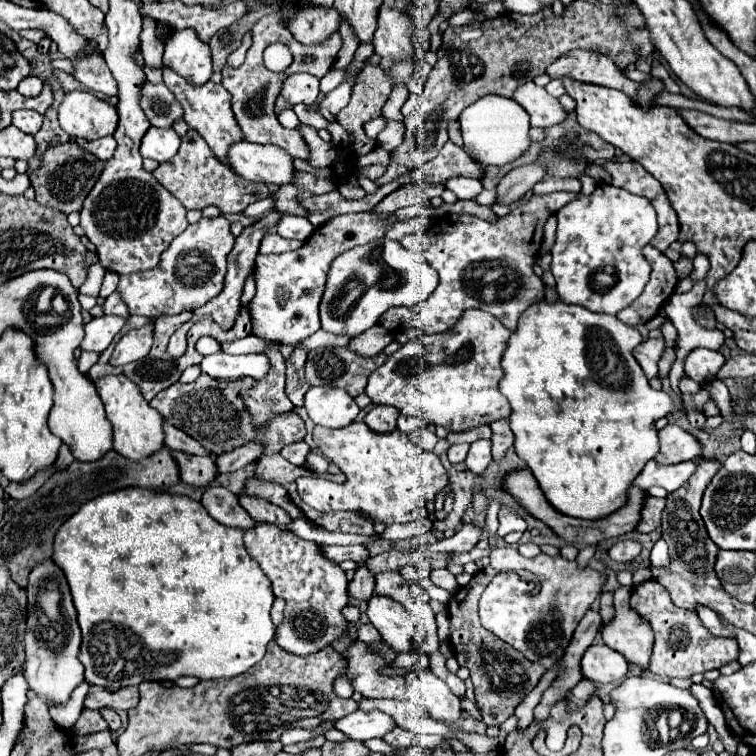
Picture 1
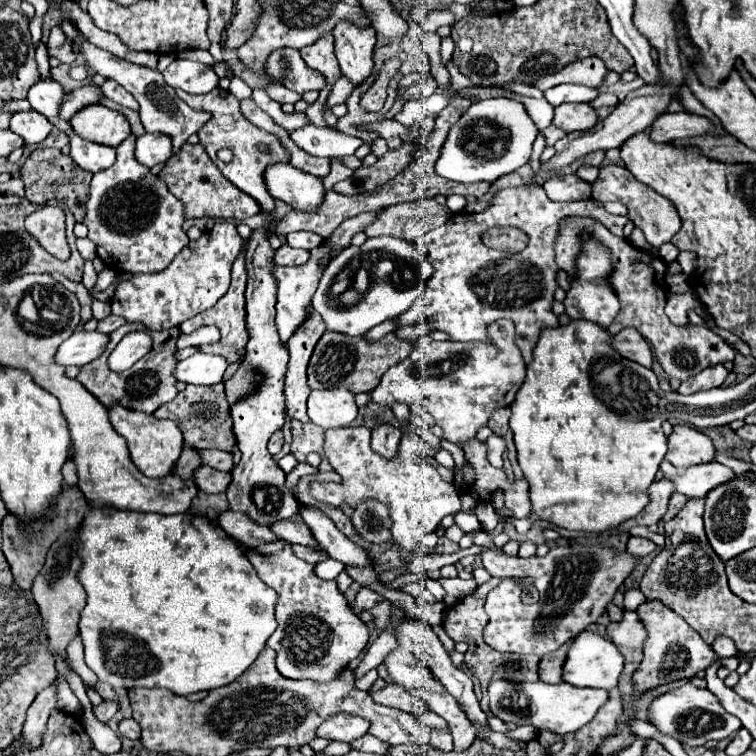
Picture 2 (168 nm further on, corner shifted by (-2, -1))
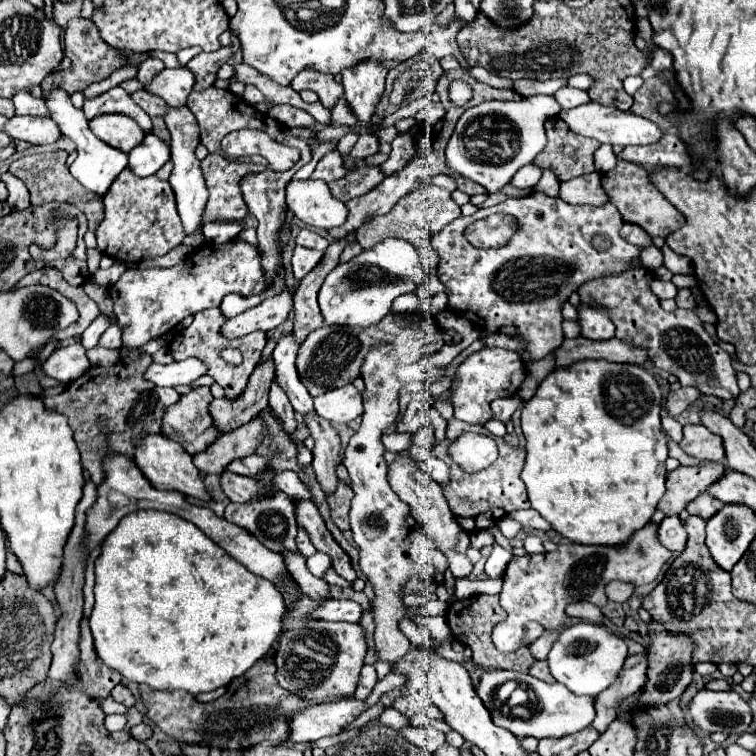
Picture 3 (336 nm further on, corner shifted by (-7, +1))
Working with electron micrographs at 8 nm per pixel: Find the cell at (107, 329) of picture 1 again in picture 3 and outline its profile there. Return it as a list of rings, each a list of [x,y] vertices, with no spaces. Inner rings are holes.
[[[72,343],[64,349],[56,349],[42,363],[42,373],[60,383],[72,383],[74,379],[84,375],[88,369],[90,369],[90,361],[86,357],[82,343]]]

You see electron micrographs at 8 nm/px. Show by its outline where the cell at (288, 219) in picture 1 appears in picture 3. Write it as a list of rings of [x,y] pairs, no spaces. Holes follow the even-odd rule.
[[[302,229],[296,237],[296,243],[306,249],[320,249],[320,251],[324,251],[328,247],[328,239],[312,229]]]

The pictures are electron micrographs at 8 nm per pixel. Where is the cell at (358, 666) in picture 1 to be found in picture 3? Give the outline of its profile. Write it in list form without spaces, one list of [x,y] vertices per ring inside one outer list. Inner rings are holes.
[[[404,695],[394,701],[394,709],[404,713],[410,719],[410,725],[414,727],[434,727],[442,733],[448,733],[450,727],[444,721],[444,715],[432,701],[418,695]]]

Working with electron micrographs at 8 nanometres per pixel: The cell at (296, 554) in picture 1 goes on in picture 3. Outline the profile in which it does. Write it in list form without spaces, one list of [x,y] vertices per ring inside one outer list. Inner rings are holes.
[[[304,595],[304,601],[300,601],[300,609],[296,609],[296,613],[286,611],[282,621],[286,633],[282,635],[274,663],[280,687],[300,699],[326,705],[354,697],[354,691],[360,683],[360,669],[364,665],[366,639],[364,629],[358,623],[328,623],[306,619],[304,615],[314,611],[318,605],[318,601],[308,601]]]

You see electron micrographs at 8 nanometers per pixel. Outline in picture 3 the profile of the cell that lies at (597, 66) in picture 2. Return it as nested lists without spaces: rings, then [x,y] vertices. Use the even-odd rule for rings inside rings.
[[[516,79],[514,81],[514,91],[520,93],[522,97],[536,95],[536,93],[554,95],[564,85],[566,85],[566,79],[564,81],[528,81],[528,79]]]

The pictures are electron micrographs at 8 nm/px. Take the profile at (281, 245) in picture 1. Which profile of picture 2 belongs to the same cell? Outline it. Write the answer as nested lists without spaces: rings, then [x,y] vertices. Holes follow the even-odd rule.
[[[281,245],[275,251],[273,259],[277,265],[299,265],[299,263],[305,263],[309,259],[309,253],[305,249],[293,249],[289,245]]]

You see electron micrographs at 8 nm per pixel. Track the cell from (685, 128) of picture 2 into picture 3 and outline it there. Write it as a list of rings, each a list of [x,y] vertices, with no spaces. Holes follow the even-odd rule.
[[[594,101],[578,105],[568,111],[562,111],[560,117],[566,121],[566,125],[574,133],[584,135],[584,137],[592,137],[600,143],[610,143],[610,145],[622,145],[622,147],[626,147],[626,145],[652,145],[662,135],[660,127],[656,123],[652,123],[640,115],[634,115],[630,111],[618,111],[618,109],[612,109],[612,107],[594,103]]]

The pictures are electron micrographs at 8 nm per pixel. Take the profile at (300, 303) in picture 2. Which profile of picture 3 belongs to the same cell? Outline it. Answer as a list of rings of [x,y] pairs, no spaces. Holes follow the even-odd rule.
[[[284,291],[284,293],[280,293],[280,297],[266,299],[260,305],[228,319],[220,327],[220,335],[228,337],[228,339],[238,339],[238,337],[244,337],[246,333],[252,333],[256,329],[272,331],[284,323],[290,309],[292,309],[292,297],[288,291]]]

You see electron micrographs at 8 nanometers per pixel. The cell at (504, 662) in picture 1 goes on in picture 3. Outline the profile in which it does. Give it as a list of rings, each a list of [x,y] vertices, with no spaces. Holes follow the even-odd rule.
[[[474,595],[470,599],[452,603],[446,611],[446,621],[452,629],[452,635],[456,637],[456,641],[460,641],[472,649],[472,659],[476,665],[490,667],[490,669],[492,667],[494,669],[514,669],[520,673],[528,673],[528,669],[534,663],[534,657],[530,657],[530,651],[528,651],[528,645],[522,645],[514,653],[500,653],[492,643],[492,637],[490,637],[492,629],[504,619],[506,619],[506,611],[502,609],[498,595]]]

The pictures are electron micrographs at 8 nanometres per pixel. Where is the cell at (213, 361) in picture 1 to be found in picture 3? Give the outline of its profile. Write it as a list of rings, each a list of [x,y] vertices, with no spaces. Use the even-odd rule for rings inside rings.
[[[196,359],[174,361],[170,365],[152,363],[144,371],[144,379],[152,381],[158,387],[178,387],[178,385],[192,385],[198,377],[204,375],[204,363]]]

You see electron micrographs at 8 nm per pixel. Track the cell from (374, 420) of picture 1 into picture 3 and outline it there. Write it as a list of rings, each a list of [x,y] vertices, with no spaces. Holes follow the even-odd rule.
[[[402,453],[402,457],[398,461],[394,461],[390,467],[390,473],[388,473],[388,481],[392,485],[392,489],[398,493],[398,497],[410,507],[412,511],[412,517],[422,525],[422,529],[426,531],[426,535],[432,539],[434,547],[438,551],[442,551],[448,559],[448,569],[452,571],[452,575],[458,579],[458,577],[468,577],[472,573],[472,563],[466,555],[462,553],[456,553],[456,543],[458,543],[458,535],[462,533],[460,525],[456,523],[456,519],[452,517],[452,511],[448,507],[448,501],[444,501],[444,495],[442,495],[442,487],[430,479],[426,473],[422,473],[416,465],[416,461],[412,461],[406,453]]]

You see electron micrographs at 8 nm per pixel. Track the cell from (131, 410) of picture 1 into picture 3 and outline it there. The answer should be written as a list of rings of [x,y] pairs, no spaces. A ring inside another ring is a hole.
[[[162,433],[144,437],[138,447],[136,447],[136,457],[134,457],[136,467],[144,473],[144,477],[162,491],[178,491],[186,497],[194,497],[200,501],[210,501],[212,495],[206,491],[204,481],[200,477],[200,471],[194,467],[192,457],[188,453],[184,453],[184,449],[180,449],[180,445],[176,445],[174,441],[168,441]]]

